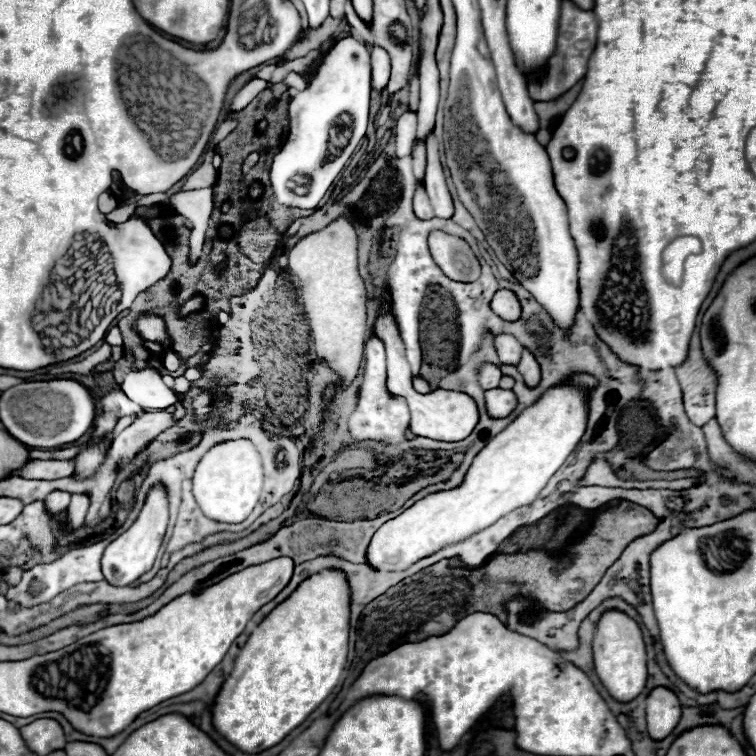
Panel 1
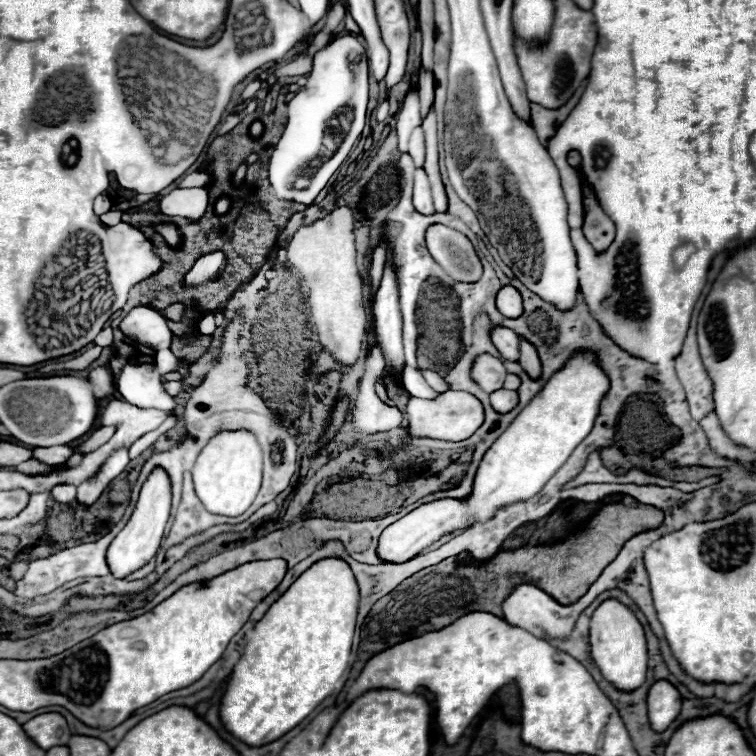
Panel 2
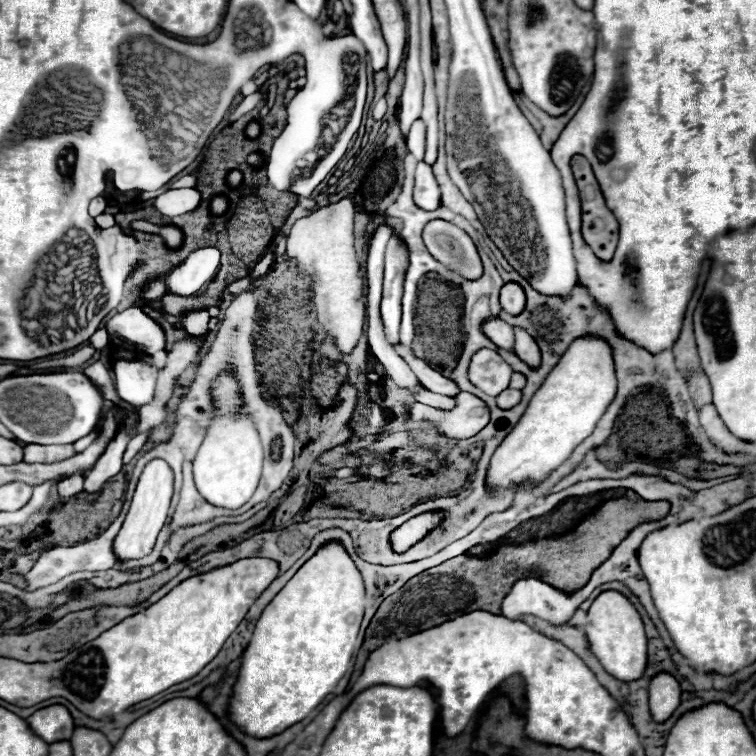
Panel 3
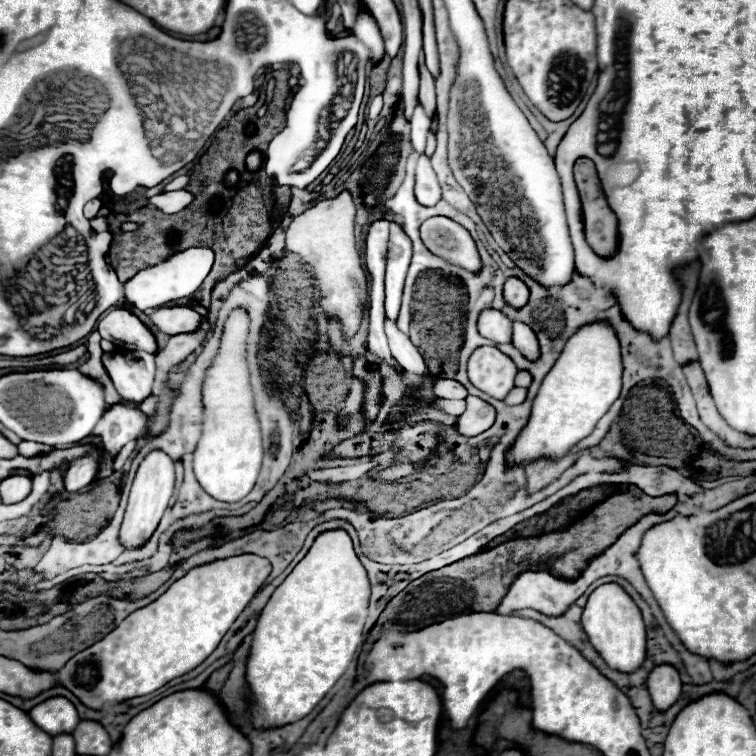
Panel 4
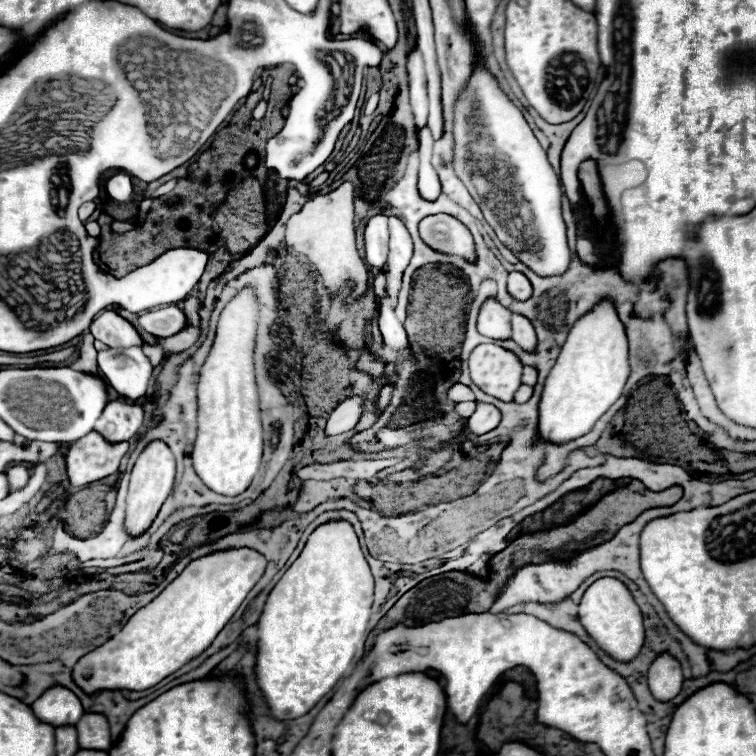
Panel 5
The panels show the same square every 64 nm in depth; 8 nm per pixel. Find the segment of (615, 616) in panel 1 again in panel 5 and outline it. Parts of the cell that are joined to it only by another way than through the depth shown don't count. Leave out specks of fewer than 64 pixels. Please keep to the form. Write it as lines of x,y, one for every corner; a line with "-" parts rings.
598,578
596,582
592,582
580,604
578,604
578,616
580,622
584,624
586,632
596,640
596,644
606,650
612,658
626,662
632,660
642,644
644,644
644,624
642,624
642,612
634,600
634,596
628,592
628,588
624,586
624,582
616,580
616,578

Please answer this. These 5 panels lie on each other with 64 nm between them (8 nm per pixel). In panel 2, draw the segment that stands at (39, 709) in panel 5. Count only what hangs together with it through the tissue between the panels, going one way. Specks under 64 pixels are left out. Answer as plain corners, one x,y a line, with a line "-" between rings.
46,712
46,714
34,716
32,720
28,720
24,724
24,730
44,750
48,750
52,746
68,744
68,740
70,740
68,722
58,712

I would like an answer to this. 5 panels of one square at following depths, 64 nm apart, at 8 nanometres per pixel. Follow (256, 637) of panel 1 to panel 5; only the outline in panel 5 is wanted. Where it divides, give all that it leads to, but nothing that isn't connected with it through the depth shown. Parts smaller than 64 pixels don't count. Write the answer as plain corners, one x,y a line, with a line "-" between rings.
346,520
320,524
306,540
300,556
284,572
268,594
258,620
256,680
276,718
304,716
326,692
330,692
352,664
352,658
366,640
366,626
374,604
374,576
364,558
356,530

